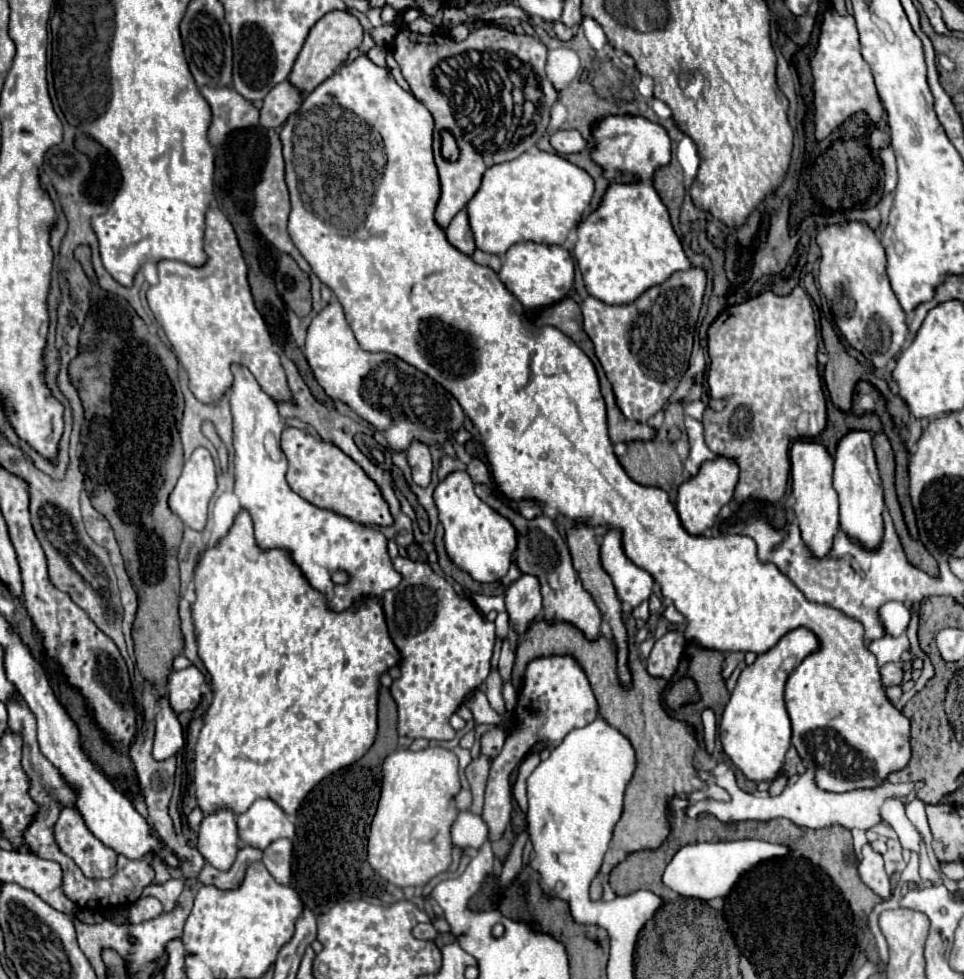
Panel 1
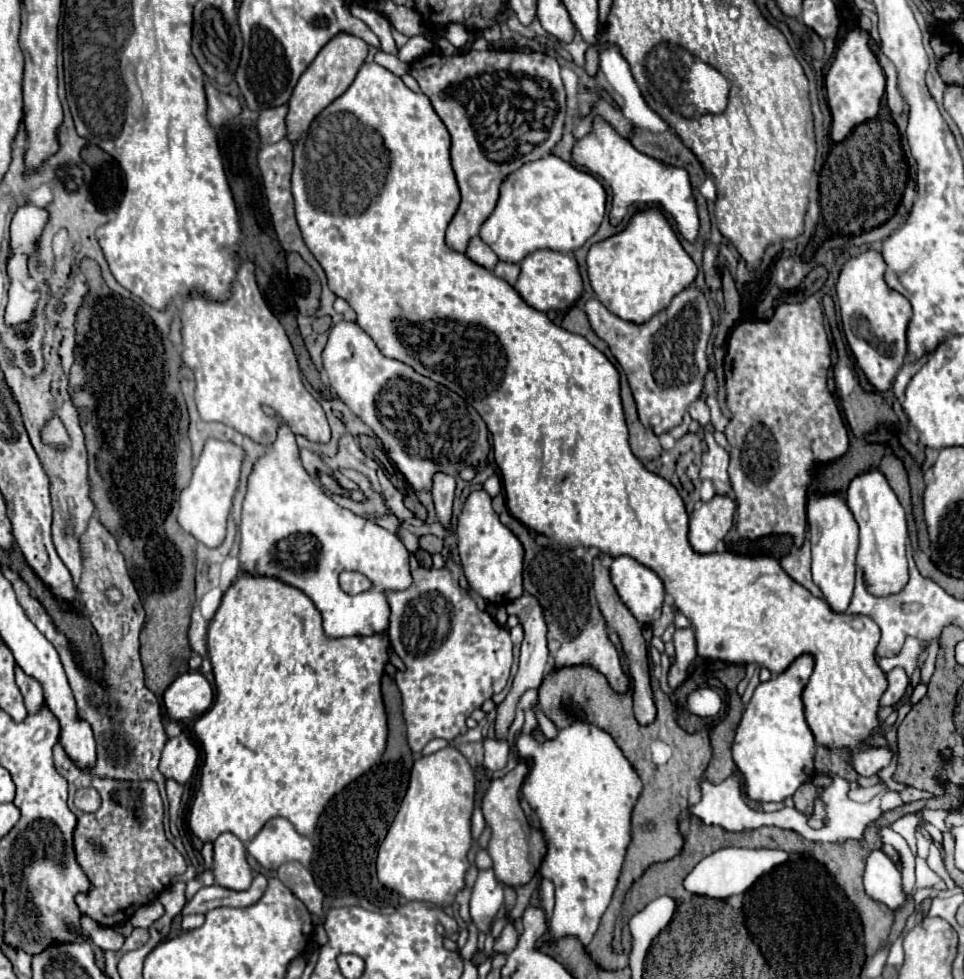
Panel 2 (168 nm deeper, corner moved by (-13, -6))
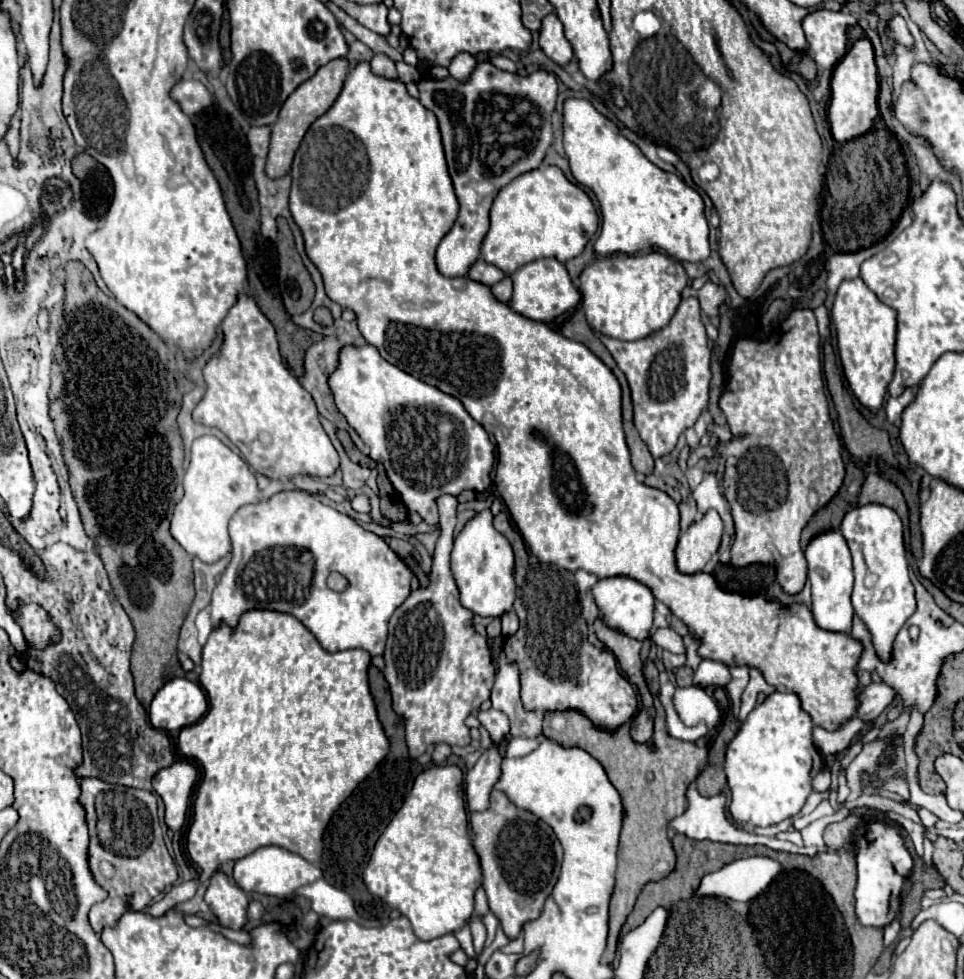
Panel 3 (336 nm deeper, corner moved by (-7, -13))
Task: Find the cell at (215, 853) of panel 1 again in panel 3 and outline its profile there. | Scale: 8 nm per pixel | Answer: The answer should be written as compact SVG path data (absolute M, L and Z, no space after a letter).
M217 868L205 890L205 902L225 928L239 930L247 922L247 894L233 884L227 874Z

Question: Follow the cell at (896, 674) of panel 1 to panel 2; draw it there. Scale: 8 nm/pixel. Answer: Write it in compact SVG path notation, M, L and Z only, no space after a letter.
M895 667L893 671L887 673L887 691L881 697L881 707L889 707L899 703L899 699L903 697L903 693L909 687L909 677L901 667Z

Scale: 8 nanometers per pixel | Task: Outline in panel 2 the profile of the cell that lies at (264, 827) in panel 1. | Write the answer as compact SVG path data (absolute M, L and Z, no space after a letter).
M275 817L257 833L253 841L247 843L247 853L267 871L275 871L289 861L299 861L309 867L313 845L307 837L299 835L287 819Z

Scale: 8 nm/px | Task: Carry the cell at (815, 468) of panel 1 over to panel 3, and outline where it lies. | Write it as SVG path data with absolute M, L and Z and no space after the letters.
M827 530L817 534L805 548L805 558L809 564L809 582L813 596L813 616L819 628L831 632L851 632L851 590L853 590L853 570L851 570L851 552L839 530Z

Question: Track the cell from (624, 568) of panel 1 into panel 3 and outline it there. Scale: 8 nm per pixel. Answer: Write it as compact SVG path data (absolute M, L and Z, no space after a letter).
M611 576L611 578L601 578L593 586L593 596L597 596L597 606L599 612L611 628L635 638L635 640L645 640L649 636L649 630L653 626L653 610L655 610L655 596L651 590L627 576Z

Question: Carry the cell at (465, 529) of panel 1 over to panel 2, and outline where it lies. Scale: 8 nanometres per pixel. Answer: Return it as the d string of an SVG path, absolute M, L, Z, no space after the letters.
M483 489L473 491L465 501L465 507L457 521L457 549L469 587L483 599L497 605L507 605L523 595L523 545L499 521L497 513L491 507L491 497Z

